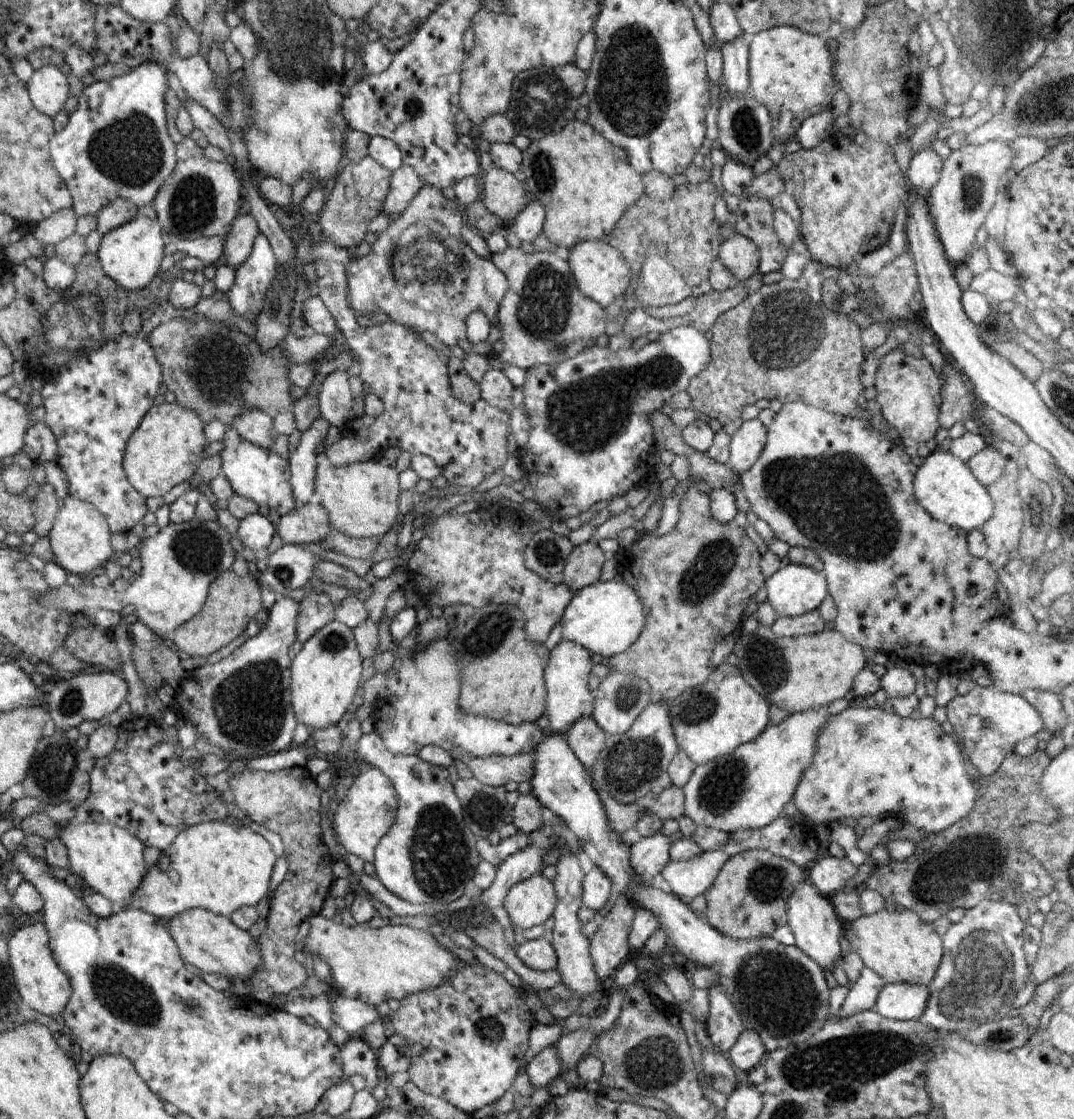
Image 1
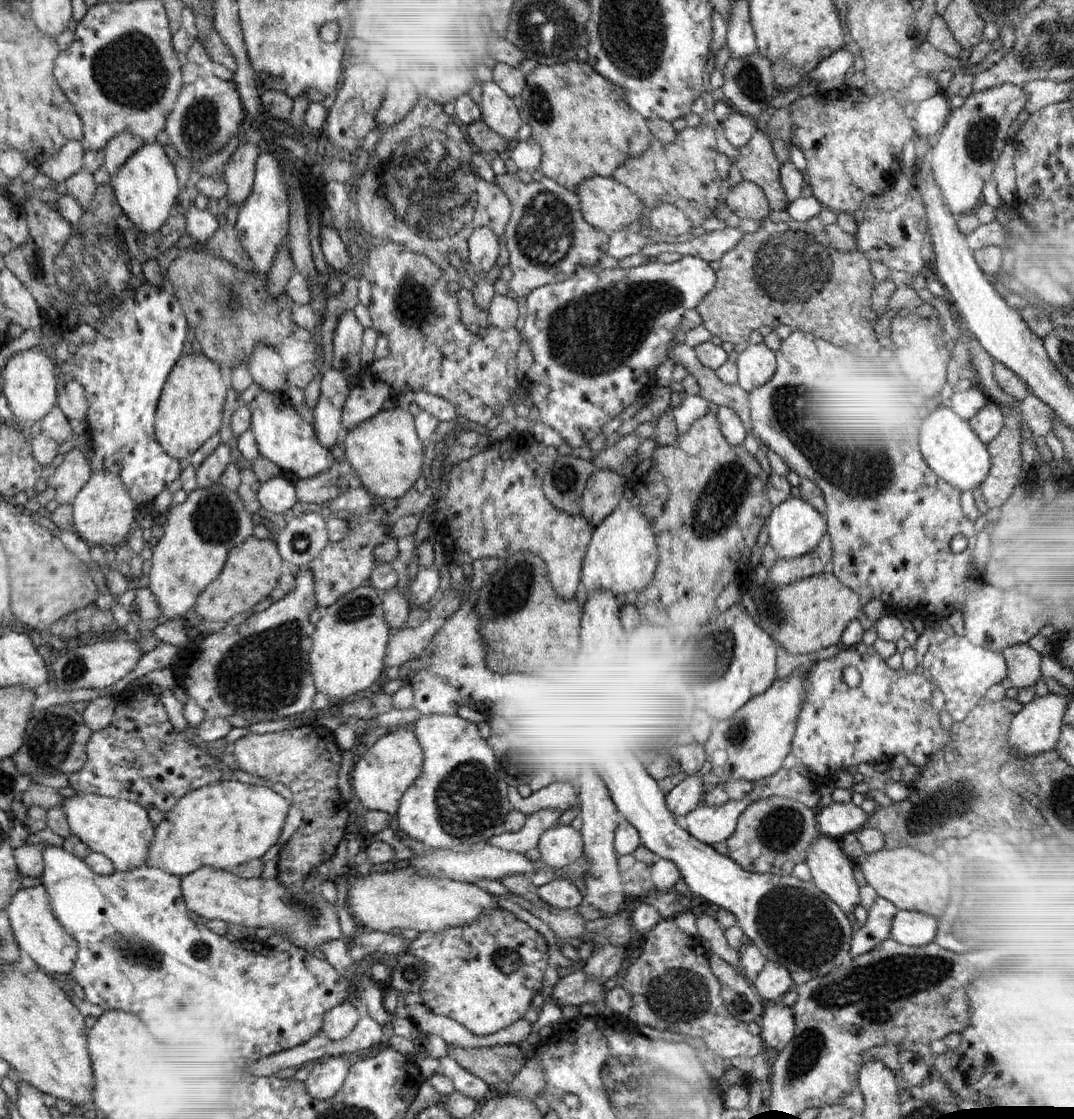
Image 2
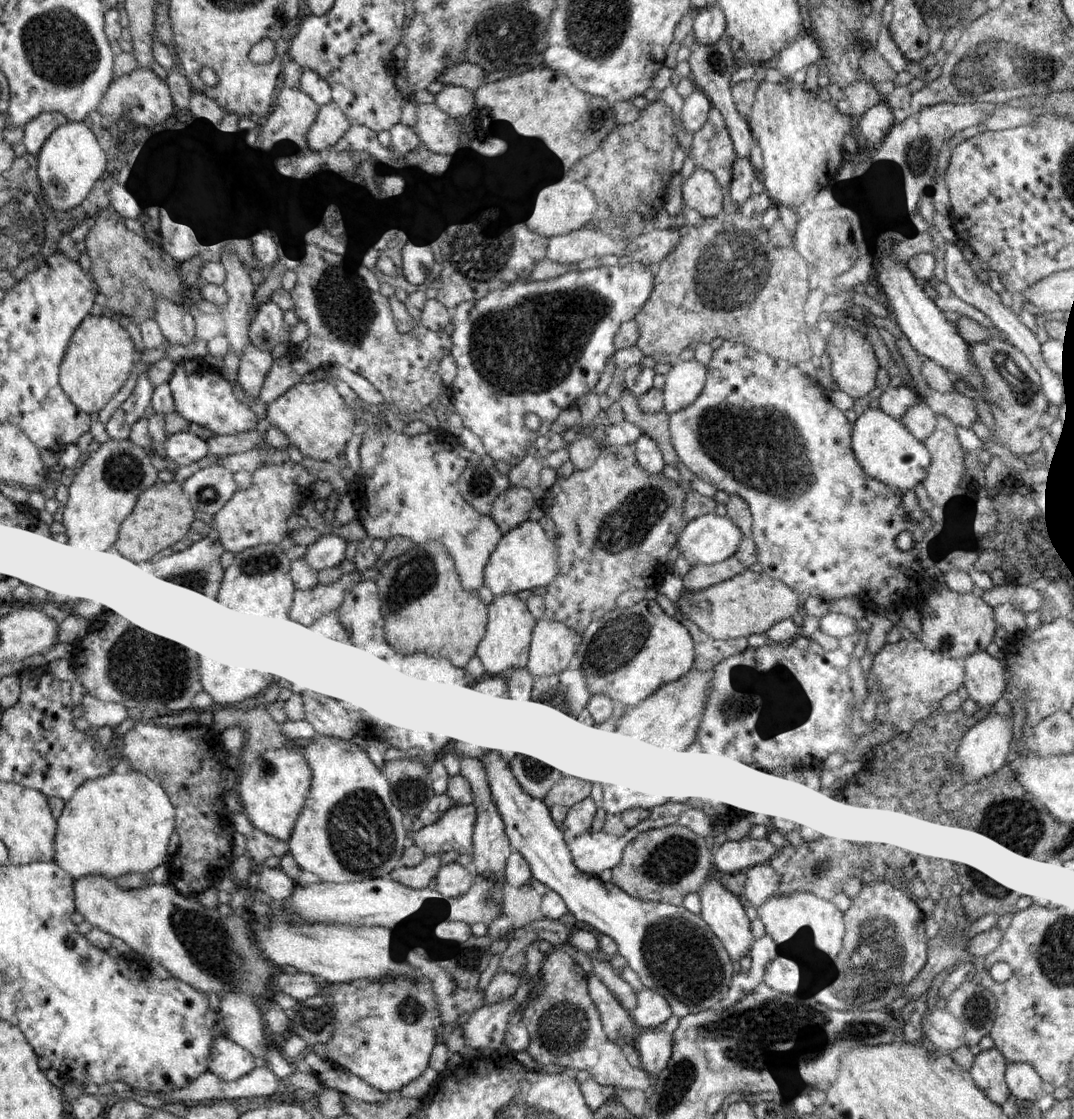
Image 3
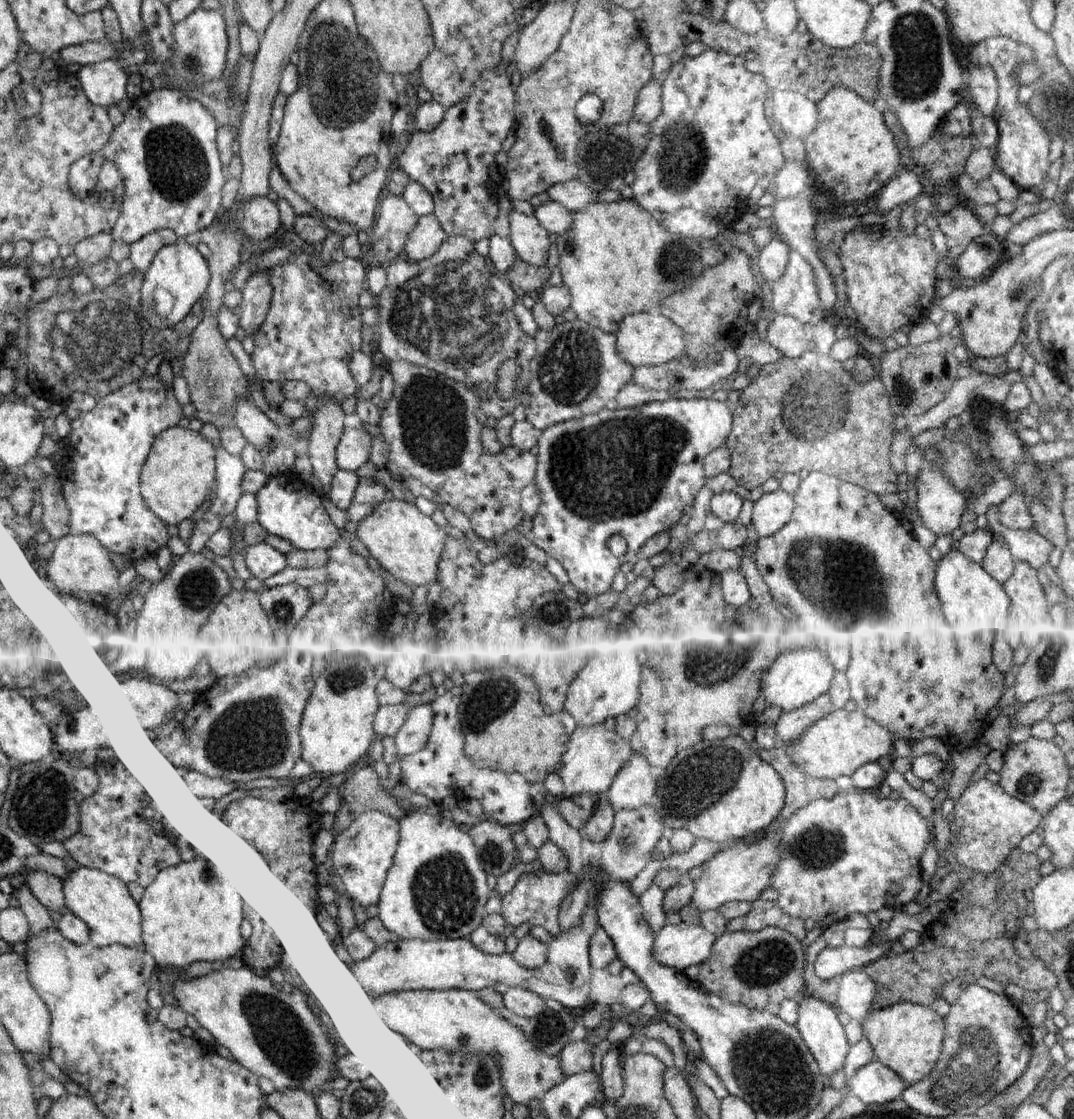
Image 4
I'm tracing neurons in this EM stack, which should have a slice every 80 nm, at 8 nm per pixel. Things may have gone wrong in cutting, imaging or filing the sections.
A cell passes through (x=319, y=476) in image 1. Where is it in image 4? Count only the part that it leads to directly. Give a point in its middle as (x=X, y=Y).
(x=407, y=544)

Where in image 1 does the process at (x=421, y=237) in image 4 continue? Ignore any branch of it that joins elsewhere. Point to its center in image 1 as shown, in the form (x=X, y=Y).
(x=406, y=183)

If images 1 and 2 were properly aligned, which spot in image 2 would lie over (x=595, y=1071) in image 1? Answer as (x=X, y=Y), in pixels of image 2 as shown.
(x=620, y=1003)

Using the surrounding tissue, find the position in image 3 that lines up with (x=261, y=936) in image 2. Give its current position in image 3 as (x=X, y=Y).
(x=150, y=957)

